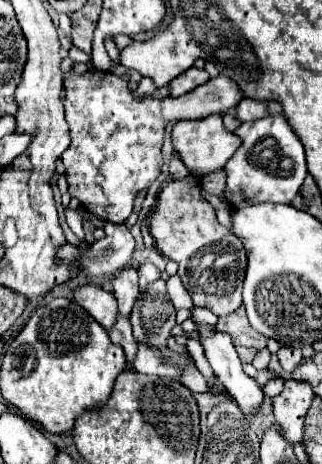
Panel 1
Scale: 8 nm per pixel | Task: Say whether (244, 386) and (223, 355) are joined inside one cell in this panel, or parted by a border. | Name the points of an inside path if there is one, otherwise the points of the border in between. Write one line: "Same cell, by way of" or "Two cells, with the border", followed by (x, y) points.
Same cell, by way of (236, 374)

